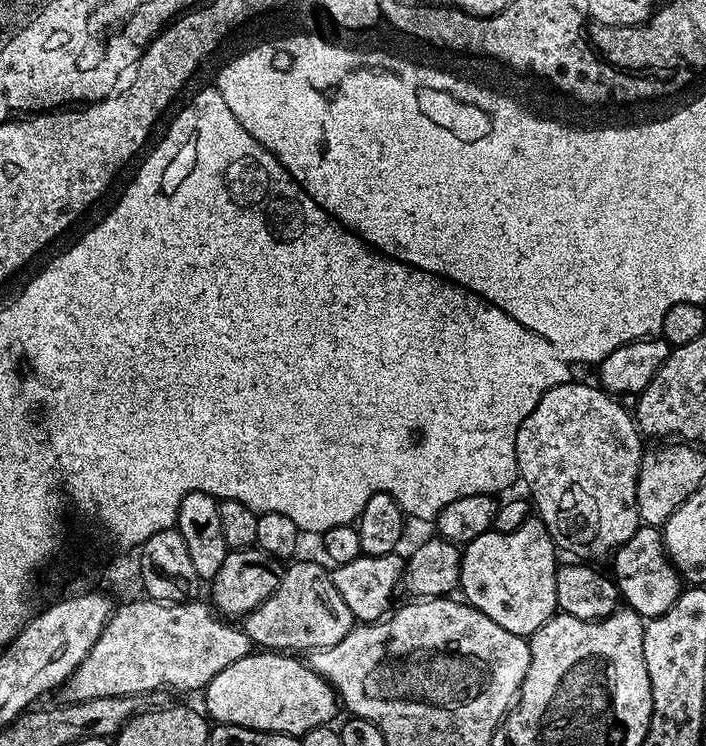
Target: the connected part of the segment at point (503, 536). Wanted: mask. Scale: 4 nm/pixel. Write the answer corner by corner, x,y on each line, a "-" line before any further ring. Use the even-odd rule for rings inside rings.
529,522
513,532
487,532
463,545
459,591
468,605
486,614
490,622
498,622
502,630
530,638
558,612
554,590
556,556
556,543
539,522

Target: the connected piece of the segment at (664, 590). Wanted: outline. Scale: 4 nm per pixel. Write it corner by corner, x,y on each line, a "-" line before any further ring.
641,526
611,557
611,575
620,589
623,603
632,608
641,618
666,614
680,596
682,577
672,564
668,551
664,549
664,533
656,526

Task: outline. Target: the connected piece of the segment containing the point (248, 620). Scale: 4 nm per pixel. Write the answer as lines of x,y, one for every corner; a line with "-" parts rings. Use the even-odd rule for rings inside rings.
317,560
289,563
289,568
287,565
283,569
280,585
274,594
270,594
270,598
266,598
266,602
262,602
262,606
258,606
250,615
243,617
244,633
252,639
257,649
304,654
309,650
334,646
342,642
346,634
350,634
354,626
350,606
342,602
342,594
338,594
338,586
334,586
331,571

